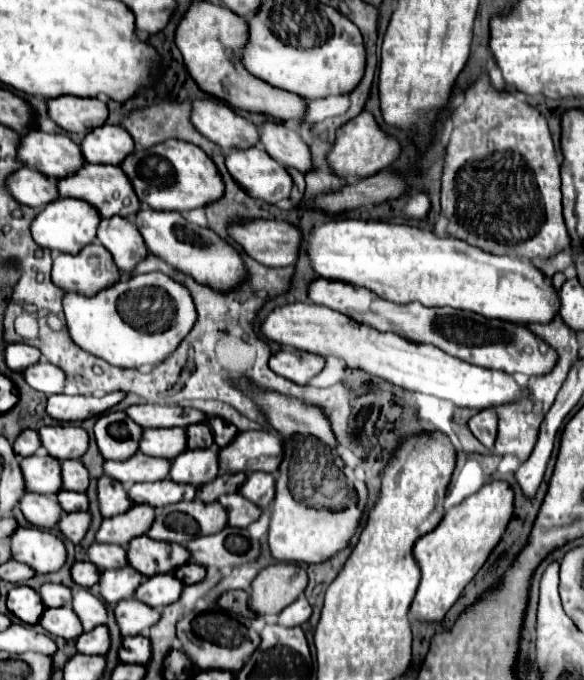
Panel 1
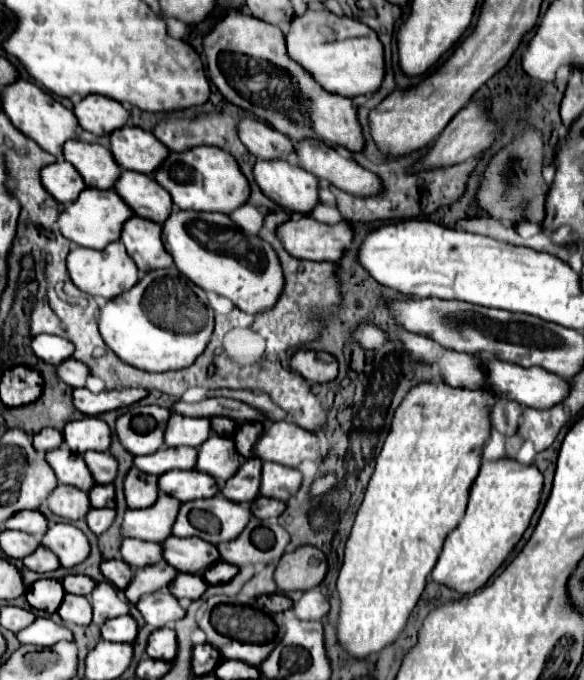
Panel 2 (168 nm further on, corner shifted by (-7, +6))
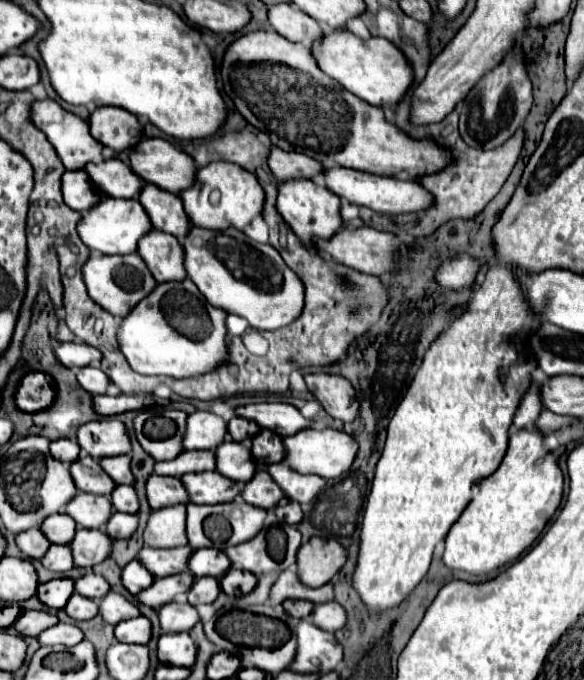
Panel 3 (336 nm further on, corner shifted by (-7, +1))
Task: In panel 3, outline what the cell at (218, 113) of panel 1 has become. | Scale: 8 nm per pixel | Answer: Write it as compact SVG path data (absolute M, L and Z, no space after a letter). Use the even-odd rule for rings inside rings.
M276 145L270 147L268 167L274 173L274 177L280 181L296 179L296 177L308 177L310 179L314 173L322 171L322 165L318 161L314 161L312 157L304 157L302 153L284 151Z

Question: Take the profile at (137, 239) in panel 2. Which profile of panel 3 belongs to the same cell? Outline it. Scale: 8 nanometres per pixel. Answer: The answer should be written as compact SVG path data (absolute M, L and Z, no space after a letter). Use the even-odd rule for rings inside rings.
M150 229L138 241L138 255L148 265L152 277L158 283L164 281L182 281L186 277L182 265L182 245L170 233Z

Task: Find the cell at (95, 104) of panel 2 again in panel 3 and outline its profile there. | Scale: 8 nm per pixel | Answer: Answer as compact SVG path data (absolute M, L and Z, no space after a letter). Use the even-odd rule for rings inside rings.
M100 107L90 113L88 123L92 137L114 151L130 149L142 139L142 125L136 115L120 107Z

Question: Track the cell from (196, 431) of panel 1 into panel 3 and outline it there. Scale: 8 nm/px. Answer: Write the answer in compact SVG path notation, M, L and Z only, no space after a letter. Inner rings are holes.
M234 417L232 421L228 421L228 435L234 439L234 441L244 441L252 435L256 435L260 431L260 427L252 421L246 421L242 417Z

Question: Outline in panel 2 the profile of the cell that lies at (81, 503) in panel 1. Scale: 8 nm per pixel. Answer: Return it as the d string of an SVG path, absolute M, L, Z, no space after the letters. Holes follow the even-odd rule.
M98 484L96 488L90 490L90 502L96 508L114 508L116 506L114 504L114 494L116 494L114 484L108 484L108 486Z

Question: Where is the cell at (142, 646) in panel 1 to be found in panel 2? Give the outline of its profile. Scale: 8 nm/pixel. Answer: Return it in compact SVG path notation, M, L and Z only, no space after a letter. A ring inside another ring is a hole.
M162 628L150 634L146 652L150 658L156 660L166 660L172 662L178 652L178 642L176 642L176 632L172 628Z

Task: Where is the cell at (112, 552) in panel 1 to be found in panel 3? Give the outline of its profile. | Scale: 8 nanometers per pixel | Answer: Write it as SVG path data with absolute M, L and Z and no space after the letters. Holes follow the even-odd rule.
M142 547L138 553L138 561L154 575L154 577L168 577L182 571L188 571L188 557L192 547L176 547L176 549L154 549Z

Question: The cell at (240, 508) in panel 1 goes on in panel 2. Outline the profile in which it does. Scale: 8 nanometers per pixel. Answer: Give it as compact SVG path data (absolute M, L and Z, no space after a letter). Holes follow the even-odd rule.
M260 496L256 502L252 502L252 512L254 512L254 516L258 516L258 518L280 516L284 510L286 510L286 502L272 500L272 498Z

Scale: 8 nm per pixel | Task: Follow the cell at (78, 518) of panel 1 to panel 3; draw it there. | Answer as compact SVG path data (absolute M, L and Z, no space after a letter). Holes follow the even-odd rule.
M112 513L112 519L108 519L108 523L104 525L104 531L112 539L126 539L126 537L130 537L134 533L136 525L138 525L138 517L136 515Z

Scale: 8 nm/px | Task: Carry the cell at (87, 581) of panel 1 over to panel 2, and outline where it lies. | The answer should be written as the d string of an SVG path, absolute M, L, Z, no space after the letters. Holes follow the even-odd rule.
M116 558L116 560L104 560L100 564L100 570L120 590L124 590L130 584L130 580L132 580L132 568L130 568L130 564L126 564L120 558Z

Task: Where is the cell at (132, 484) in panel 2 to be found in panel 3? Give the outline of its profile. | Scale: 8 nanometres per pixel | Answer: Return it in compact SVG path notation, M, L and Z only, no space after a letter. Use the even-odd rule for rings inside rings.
M150 475L146 481L146 499L150 509L162 509L178 503L188 503L188 495L178 477Z

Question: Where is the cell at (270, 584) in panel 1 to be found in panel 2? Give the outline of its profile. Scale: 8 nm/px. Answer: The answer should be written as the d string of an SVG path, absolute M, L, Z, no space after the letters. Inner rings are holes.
M310 544L298 546L292 552L286 552L282 560L276 566L276 582L278 586L288 590L310 590L318 586L328 572L328 560L326 554Z

